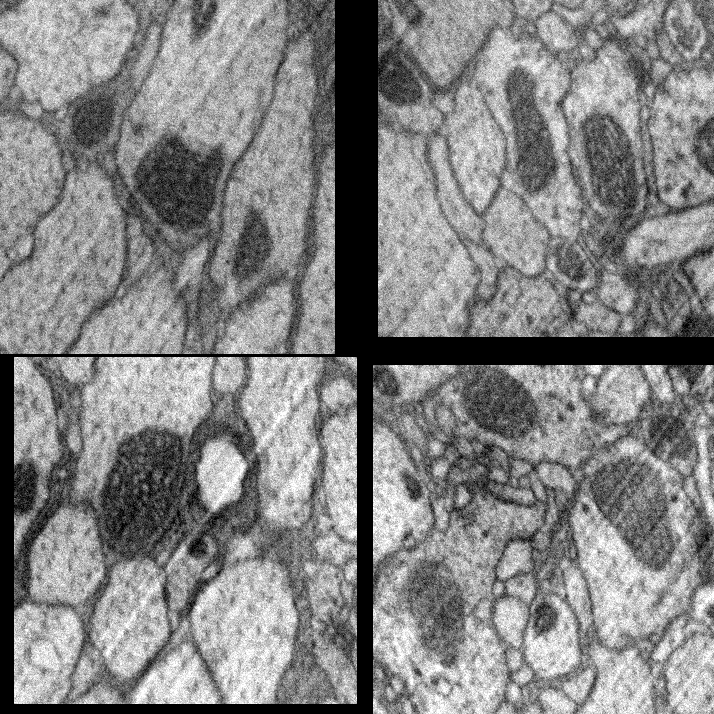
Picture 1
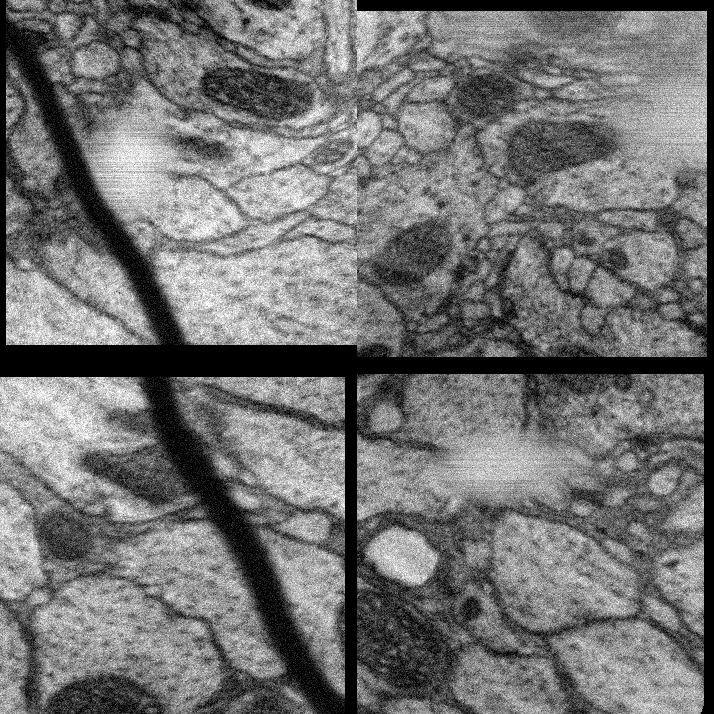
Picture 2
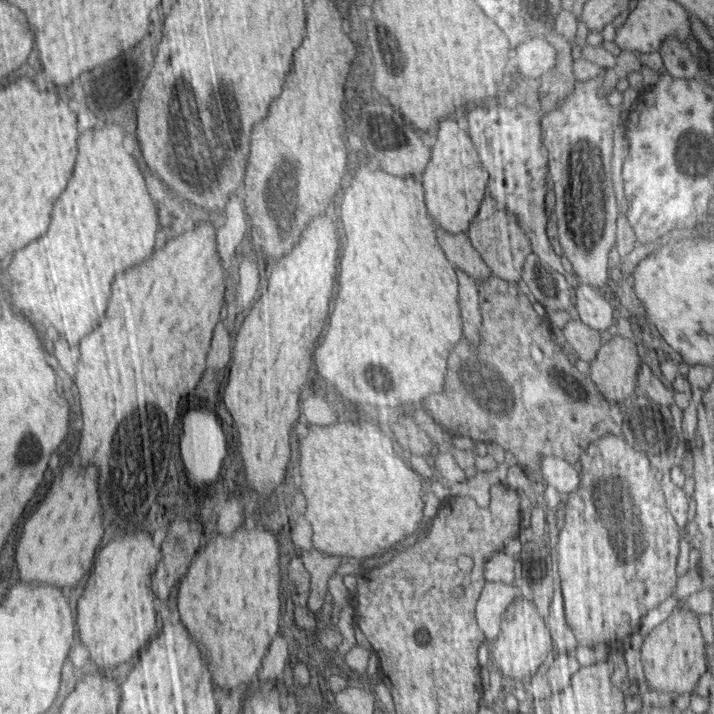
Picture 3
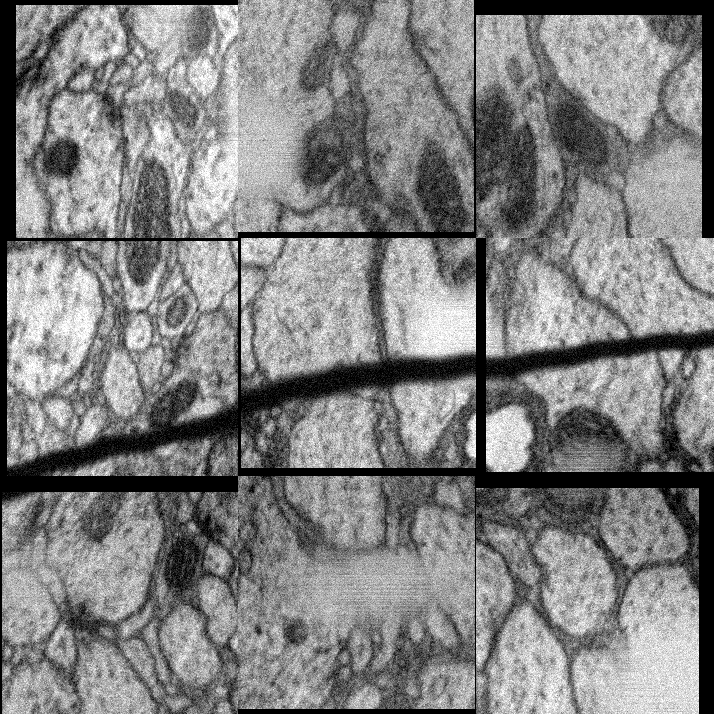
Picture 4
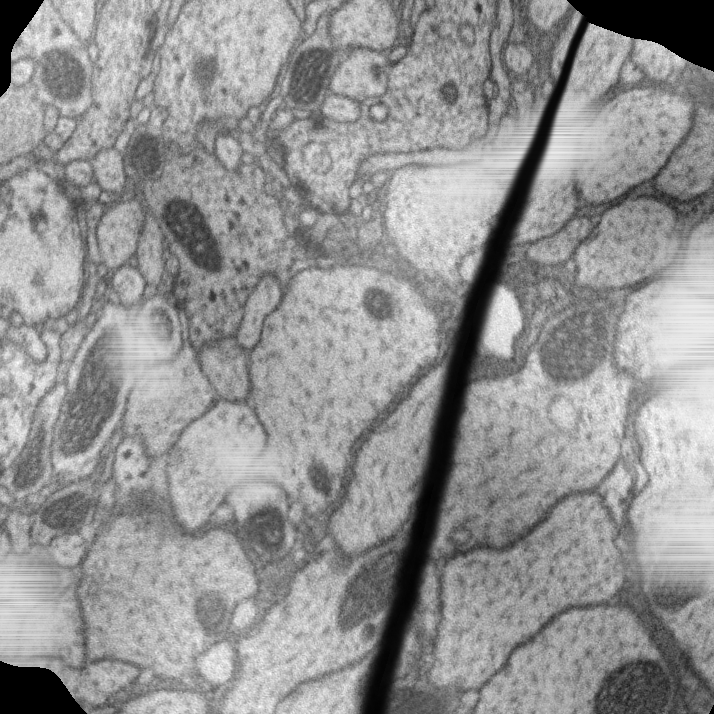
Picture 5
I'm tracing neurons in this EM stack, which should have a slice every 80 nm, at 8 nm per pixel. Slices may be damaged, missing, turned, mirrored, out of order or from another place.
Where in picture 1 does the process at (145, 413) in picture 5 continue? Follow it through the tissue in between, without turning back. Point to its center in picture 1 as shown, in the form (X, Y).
(512, 231)

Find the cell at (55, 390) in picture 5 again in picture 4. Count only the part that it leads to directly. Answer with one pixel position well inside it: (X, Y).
(135, 132)

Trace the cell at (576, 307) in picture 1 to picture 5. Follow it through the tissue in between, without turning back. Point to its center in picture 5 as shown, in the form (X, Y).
(150, 249)

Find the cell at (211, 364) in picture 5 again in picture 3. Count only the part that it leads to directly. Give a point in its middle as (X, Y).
(457, 248)

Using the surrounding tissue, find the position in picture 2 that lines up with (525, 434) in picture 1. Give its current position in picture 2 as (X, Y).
(455, 231)

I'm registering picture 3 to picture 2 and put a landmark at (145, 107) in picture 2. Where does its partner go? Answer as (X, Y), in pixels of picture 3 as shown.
(525, 109)

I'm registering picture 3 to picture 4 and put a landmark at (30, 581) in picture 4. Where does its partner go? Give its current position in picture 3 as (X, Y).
(673, 615)

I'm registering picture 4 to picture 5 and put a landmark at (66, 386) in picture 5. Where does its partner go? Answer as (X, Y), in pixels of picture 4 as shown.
(131, 226)

